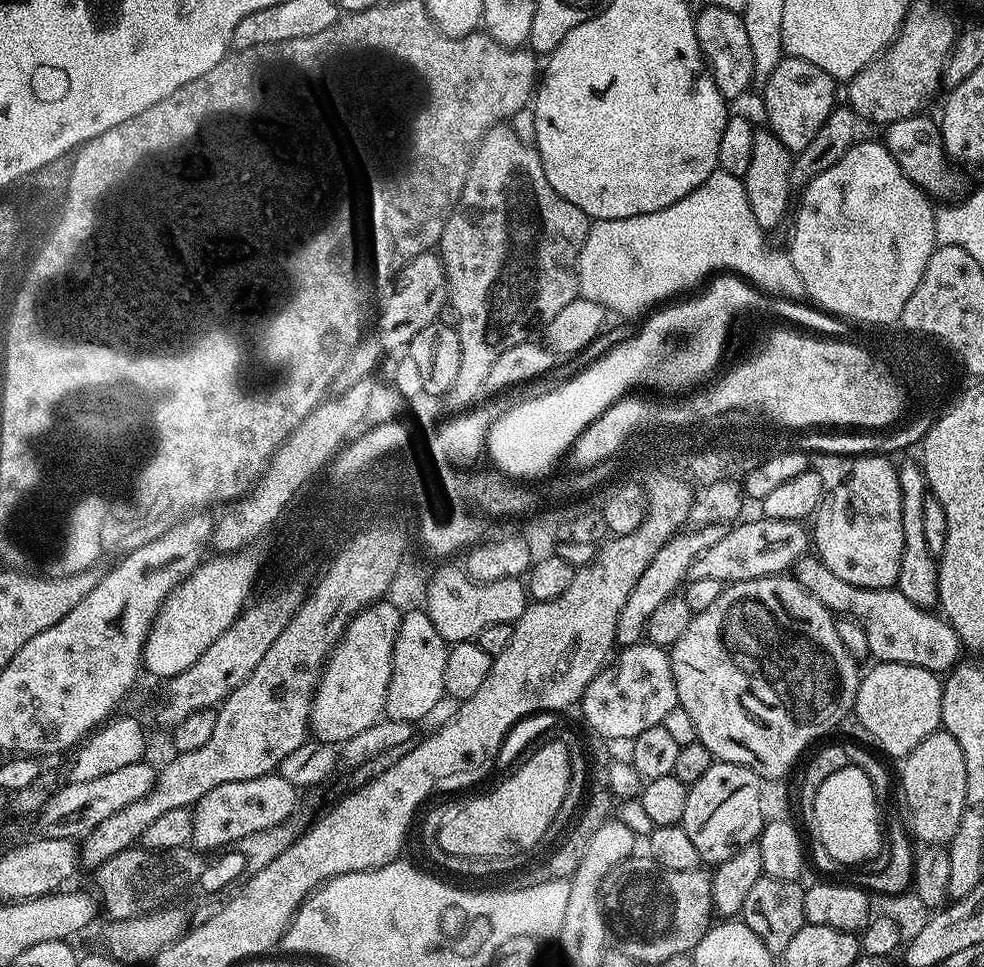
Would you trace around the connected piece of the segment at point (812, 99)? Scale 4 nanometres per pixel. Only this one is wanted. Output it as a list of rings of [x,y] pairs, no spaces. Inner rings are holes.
[[[785,55],[777,68],[762,87],[764,93],[764,112],[768,115],[767,127],[786,146],[790,153],[806,150],[814,134],[818,134],[822,122],[830,118],[833,108],[837,107],[837,81],[826,70],[818,70],[814,62],[806,62],[797,56]]]

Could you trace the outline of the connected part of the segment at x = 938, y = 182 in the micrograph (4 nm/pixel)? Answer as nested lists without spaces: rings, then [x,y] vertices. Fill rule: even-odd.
[[[928,114],[907,116],[887,125],[883,132],[882,143],[890,150],[894,162],[898,162],[902,174],[906,174],[906,178],[910,178],[910,182],[914,182],[929,197],[941,196],[944,202],[961,195],[961,193],[959,194],[960,180],[948,169],[950,161],[947,154],[944,153],[940,126],[933,117],[931,120]]]

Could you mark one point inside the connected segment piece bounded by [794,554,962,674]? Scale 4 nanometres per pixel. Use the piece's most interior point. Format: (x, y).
(899, 633)

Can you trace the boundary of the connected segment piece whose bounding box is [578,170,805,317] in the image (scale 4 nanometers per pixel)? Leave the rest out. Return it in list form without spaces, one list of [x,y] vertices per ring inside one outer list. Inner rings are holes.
[[[717,170],[710,174],[706,183],[698,186],[698,190],[674,202],[674,206],[666,206],[650,214],[638,214],[634,218],[595,221],[589,227],[588,236],[580,251],[580,295],[590,302],[598,302],[609,313],[643,317],[649,310],[684,294],[679,292],[694,287],[703,276],[708,278],[727,270],[743,277],[753,288],[769,297],[803,301],[805,294],[802,278],[798,278],[798,270],[794,270],[791,255],[787,251],[779,252],[778,249],[771,248],[764,241],[764,236],[765,229],[754,222],[754,213],[750,211],[743,179]]]

